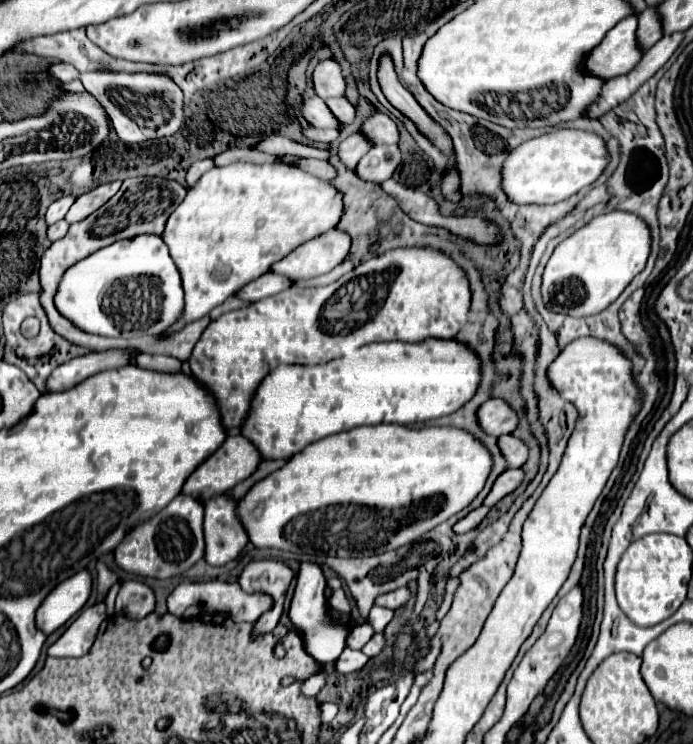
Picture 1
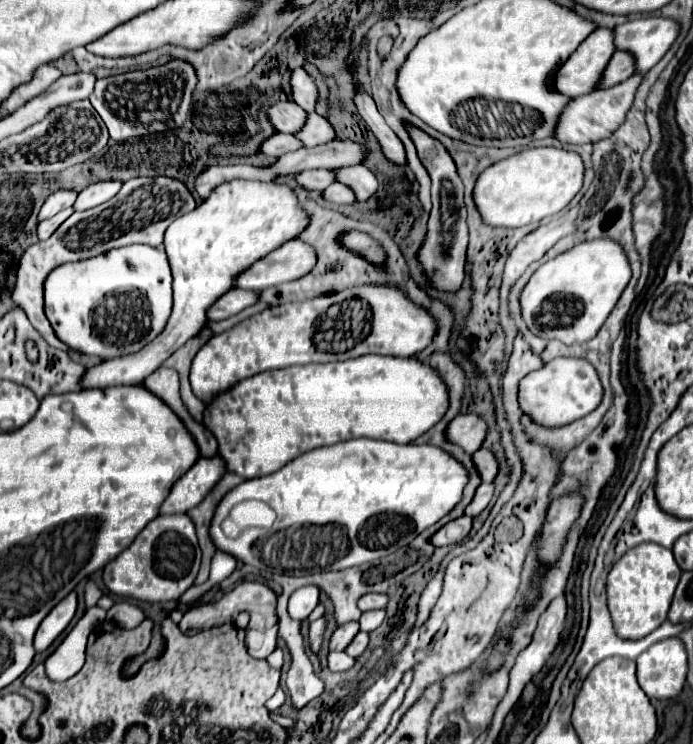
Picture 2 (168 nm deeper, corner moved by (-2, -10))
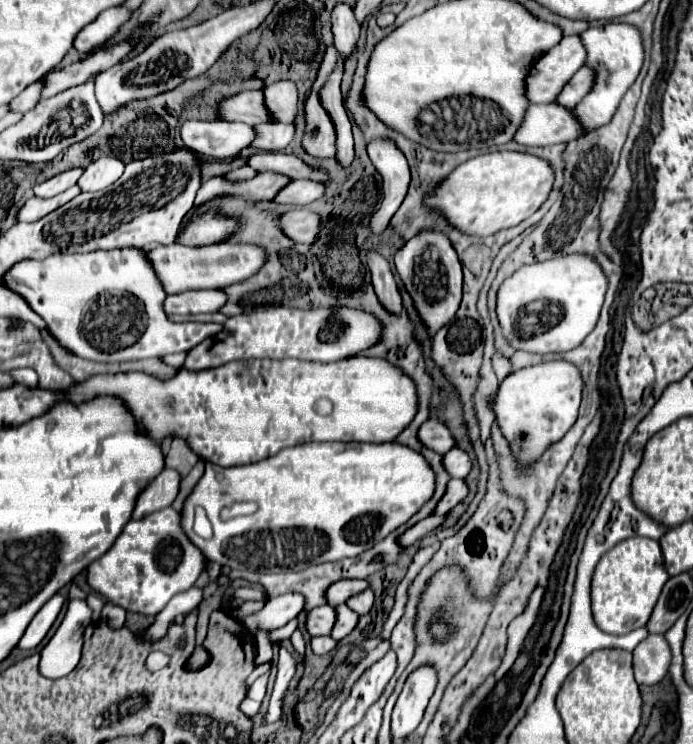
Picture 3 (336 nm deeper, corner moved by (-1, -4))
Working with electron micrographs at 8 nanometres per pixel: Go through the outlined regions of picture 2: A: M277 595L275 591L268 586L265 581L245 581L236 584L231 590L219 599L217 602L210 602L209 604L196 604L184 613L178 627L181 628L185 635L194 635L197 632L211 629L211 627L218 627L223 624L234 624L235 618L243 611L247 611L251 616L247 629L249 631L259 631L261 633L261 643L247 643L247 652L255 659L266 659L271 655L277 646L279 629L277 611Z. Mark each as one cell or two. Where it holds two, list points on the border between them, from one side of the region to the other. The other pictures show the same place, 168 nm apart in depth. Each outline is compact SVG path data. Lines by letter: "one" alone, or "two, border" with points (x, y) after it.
A: one

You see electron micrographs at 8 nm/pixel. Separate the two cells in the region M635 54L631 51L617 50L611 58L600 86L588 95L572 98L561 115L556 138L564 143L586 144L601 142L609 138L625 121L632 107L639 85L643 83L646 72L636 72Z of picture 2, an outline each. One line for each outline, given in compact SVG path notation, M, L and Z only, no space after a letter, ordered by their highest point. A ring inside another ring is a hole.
M617 50L611 58L604 78L600 81L600 88L612 87L629 79L636 72L635 54L631 51Z
M635 72L622 83L617 83L612 87L599 87L588 95L572 98L572 102L569 102L564 114L561 115L555 137L561 142L570 144L594 144L609 138L625 121L627 112L632 107L639 85L643 83L645 75L646 72Z

